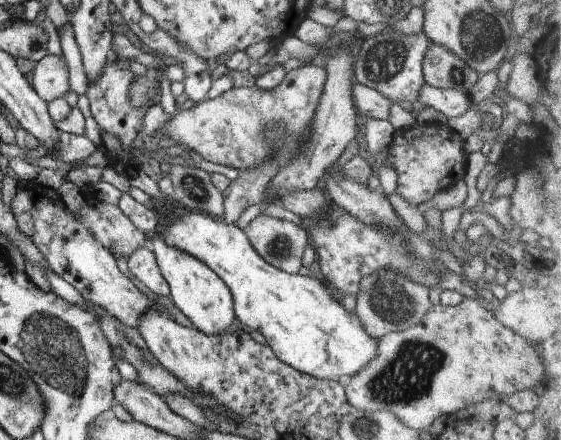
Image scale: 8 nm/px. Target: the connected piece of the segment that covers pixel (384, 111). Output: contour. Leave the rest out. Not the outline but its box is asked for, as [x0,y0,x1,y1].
[350,83,391,120]

